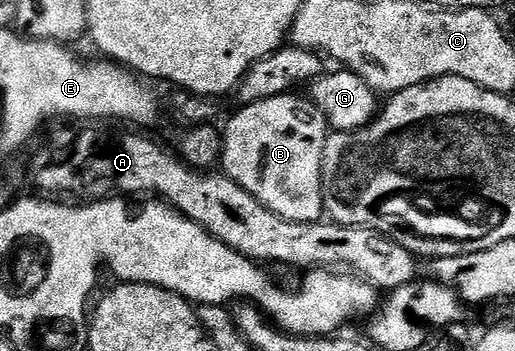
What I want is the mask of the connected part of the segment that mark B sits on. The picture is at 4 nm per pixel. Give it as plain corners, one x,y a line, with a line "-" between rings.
285,94
259,100
253,104
237,107
237,112
222,128
223,171
238,186
242,186
251,196
258,198
262,206
274,210
287,220
315,224
325,215
324,192
320,189
320,171
324,147
330,135
328,120
313,104
311,99
299,100
296,94

